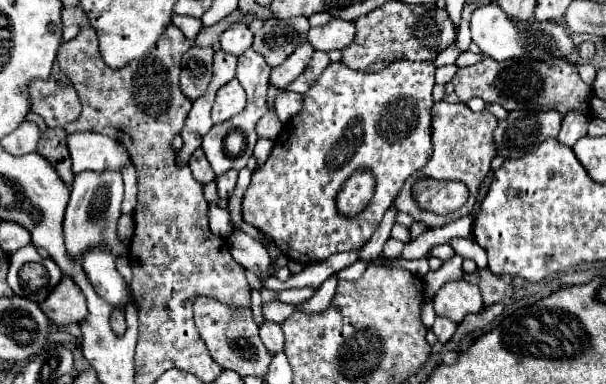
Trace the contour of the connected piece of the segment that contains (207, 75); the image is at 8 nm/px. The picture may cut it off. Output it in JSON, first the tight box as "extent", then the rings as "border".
{"extent":[180,47,212,101],"border":[[[190,47],[182,57],[180,87],[190,101],[196,101],[212,79],[212,47]]]}

